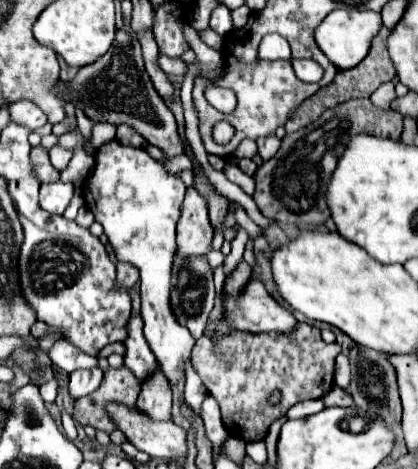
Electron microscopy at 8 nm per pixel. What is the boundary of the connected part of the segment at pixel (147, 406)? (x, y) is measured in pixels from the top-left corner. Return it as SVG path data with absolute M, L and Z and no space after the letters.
M160 368L148 380L144 380L136 408L154 420L170 420L172 388Z

